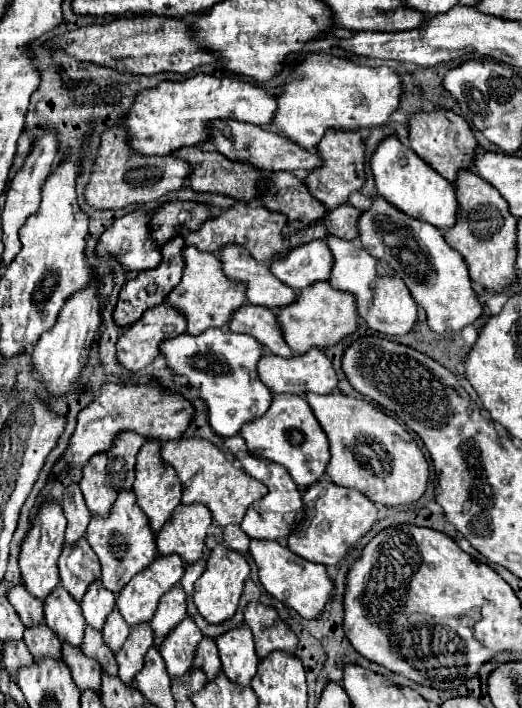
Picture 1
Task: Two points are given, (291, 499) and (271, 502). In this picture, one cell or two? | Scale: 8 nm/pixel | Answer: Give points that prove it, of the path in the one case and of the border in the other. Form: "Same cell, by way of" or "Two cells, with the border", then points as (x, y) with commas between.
Same cell, by way of (281, 503)

